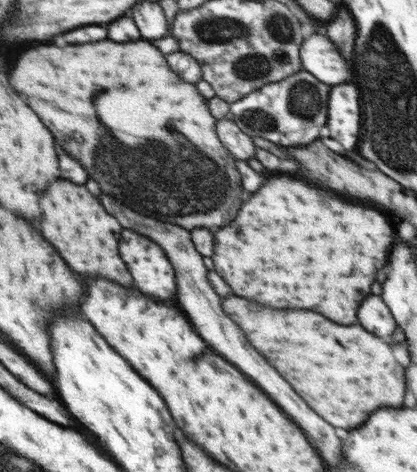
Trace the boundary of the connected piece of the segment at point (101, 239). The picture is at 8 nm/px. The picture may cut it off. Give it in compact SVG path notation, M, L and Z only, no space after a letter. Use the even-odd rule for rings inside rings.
M59 179L49 185L49 189L41 195L39 203L43 209L43 221L41 221L43 237L49 243L53 243L57 253L69 263L72 271L83 273L85 279L105 277L123 287L129 287L135 295L141 295L133 285L133 279L117 253L123 227L117 223L117 219L113 219L113 215L105 213L101 203L83 185Z

